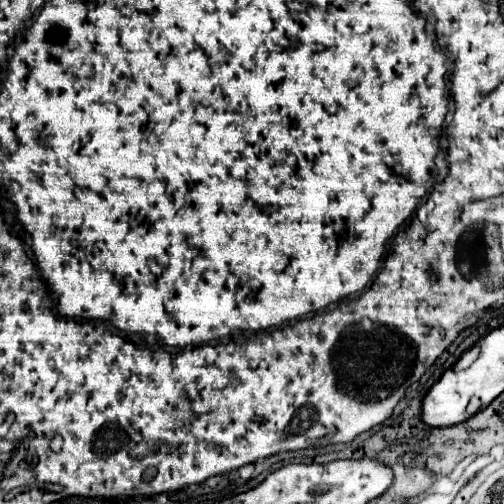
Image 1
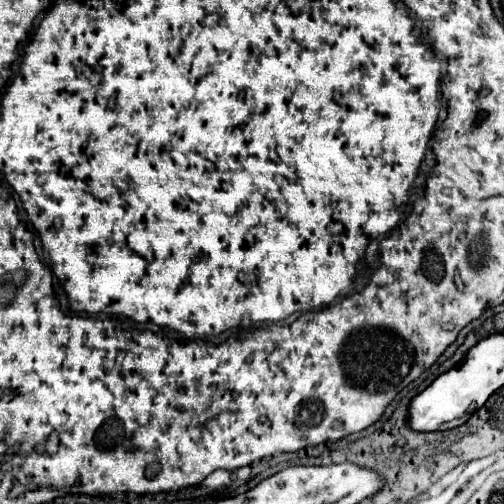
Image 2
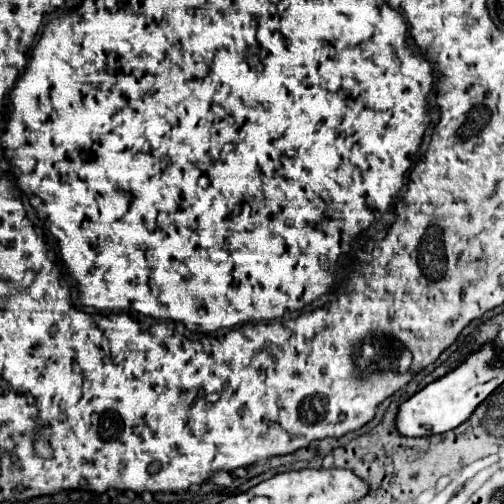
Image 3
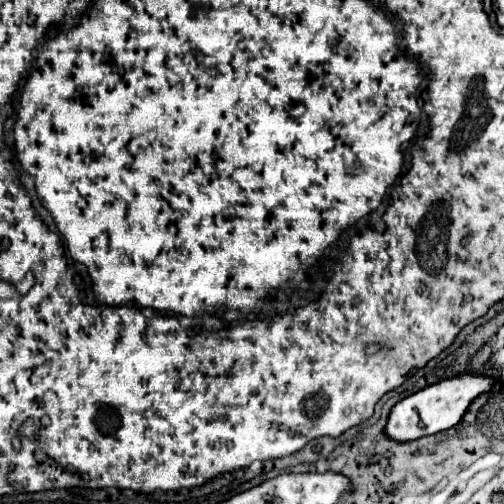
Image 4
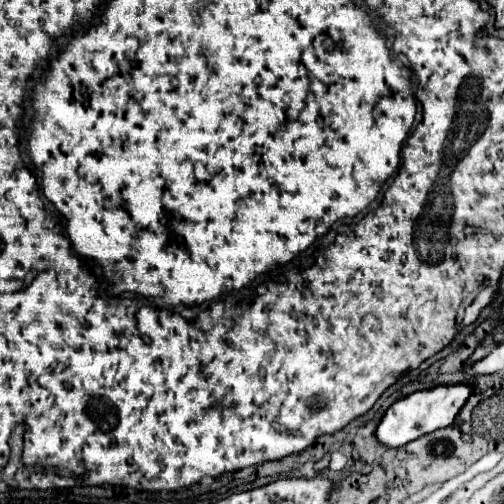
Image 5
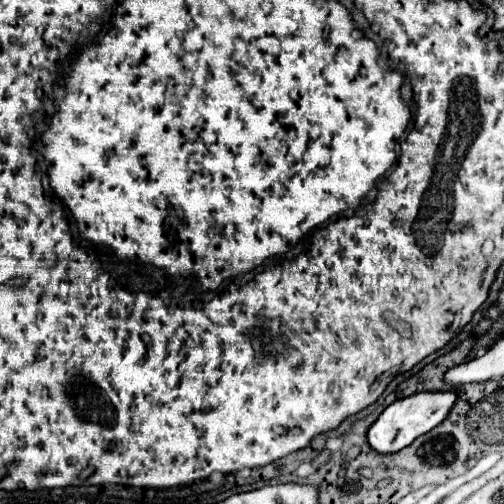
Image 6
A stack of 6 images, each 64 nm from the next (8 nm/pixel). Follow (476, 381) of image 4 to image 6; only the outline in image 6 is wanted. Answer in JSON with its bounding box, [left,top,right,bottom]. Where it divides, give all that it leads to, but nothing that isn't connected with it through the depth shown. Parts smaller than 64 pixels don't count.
[368,392,456,454]

